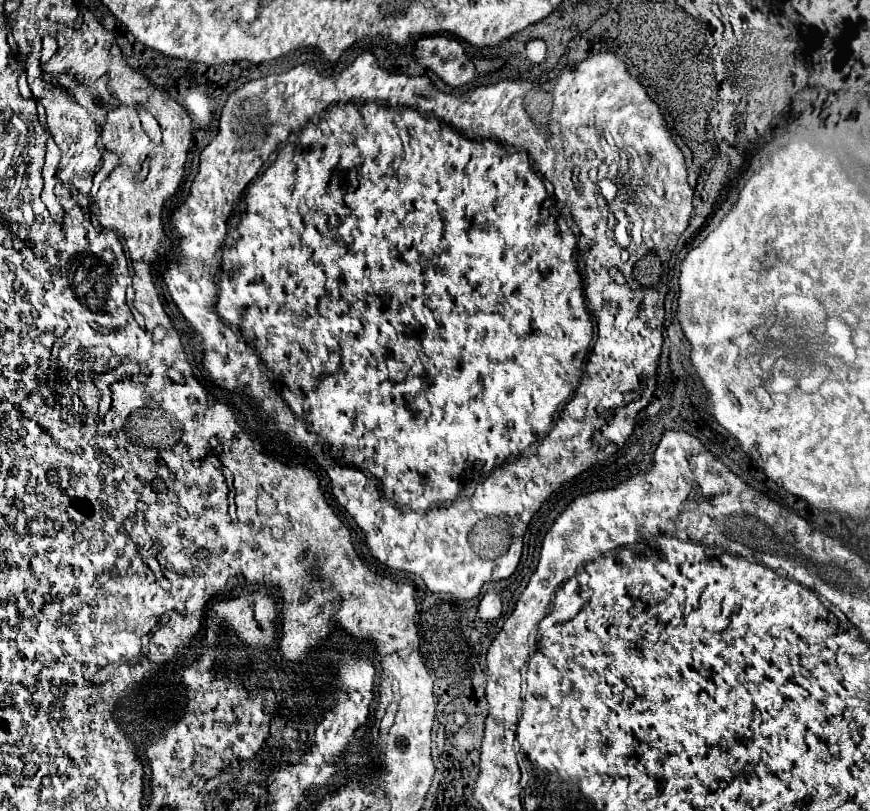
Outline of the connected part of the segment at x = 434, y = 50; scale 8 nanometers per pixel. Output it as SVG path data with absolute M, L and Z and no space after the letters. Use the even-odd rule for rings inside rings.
M452 36L420 38L416 42L416 60L456 88L470 84L474 78L474 62L468 58L460 40Z

